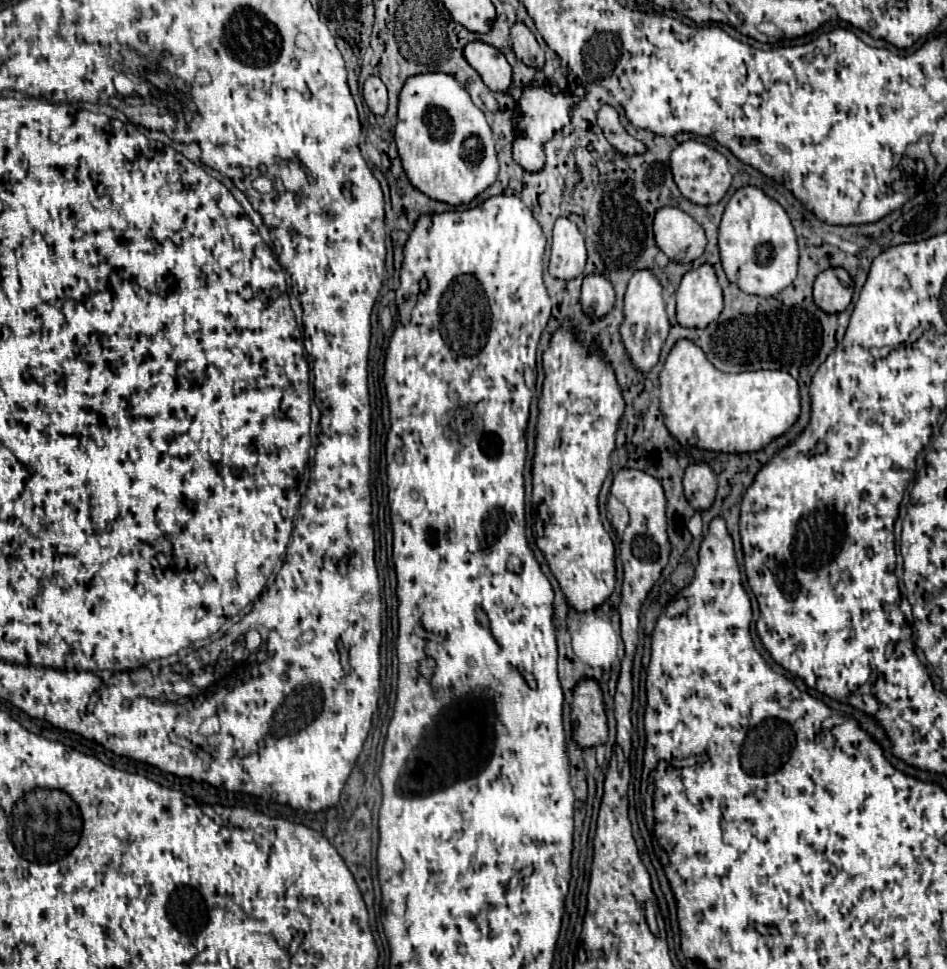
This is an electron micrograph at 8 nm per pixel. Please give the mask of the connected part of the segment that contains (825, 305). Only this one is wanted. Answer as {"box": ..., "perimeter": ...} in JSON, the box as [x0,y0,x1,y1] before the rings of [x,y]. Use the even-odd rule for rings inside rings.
{"box":[814,268,854,314],"perimeter":[[[828,268],[814,280],[814,302],[828,314],[842,312],[854,292],[854,282],[844,268]]]}

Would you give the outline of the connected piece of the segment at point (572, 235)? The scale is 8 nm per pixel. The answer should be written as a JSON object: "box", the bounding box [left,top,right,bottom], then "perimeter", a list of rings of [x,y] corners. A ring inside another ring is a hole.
{"box":[548,218,586,278],"perimeter":[[[558,218],[554,224],[554,242],[548,272],[556,278],[576,278],[584,272],[586,242],[582,232],[568,218]]]}

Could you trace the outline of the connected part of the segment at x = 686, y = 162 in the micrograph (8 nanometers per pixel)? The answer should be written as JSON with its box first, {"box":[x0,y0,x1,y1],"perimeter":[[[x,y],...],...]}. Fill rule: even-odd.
{"box":[670,140,732,206],"perimeter":[[[686,140],[672,150],[670,168],[674,174],[674,182],[680,188],[682,196],[686,196],[694,204],[704,204],[704,206],[718,204],[724,198],[724,194],[728,192],[730,182],[732,182],[732,174],[728,170],[726,156],[720,154],[718,150],[710,148],[708,144],[696,142],[696,140]]]}

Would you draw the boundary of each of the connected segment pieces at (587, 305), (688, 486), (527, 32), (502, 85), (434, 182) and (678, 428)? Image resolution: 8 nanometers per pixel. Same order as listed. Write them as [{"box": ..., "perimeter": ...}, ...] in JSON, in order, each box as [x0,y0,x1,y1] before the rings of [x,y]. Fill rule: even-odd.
[{"box":[582,274,614,318],"perimeter":[[[588,274],[582,284],[582,310],[594,318],[608,314],[614,306],[614,284],[604,274]]]},{"box":[684,462,718,510],"perimeter":[[[698,462],[686,468],[684,472],[684,494],[686,500],[696,510],[706,510],[712,506],[716,496],[718,482],[714,478],[714,470],[706,466],[706,462]]]},{"box":[510,22,544,68],"perimeter":[[[516,22],[510,28],[510,40],[512,40],[512,50],[516,52],[518,60],[522,60],[528,66],[542,68],[542,64],[544,64],[544,50],[540,48],[540,44],[536,42],[532,30],[526,24]]]},{"box":[464,40,512,92],"perimeter":[[[472,40],[464,46],[464,58],[480,74],[480,78],[490,90],[508,92],[512,84],[512,68],[502,52],[498,52],[486,42]]]},{"box":[394,72,498,206],"perimeter":[[[442,72],[408,78],[398,98],[398,124],[394,140],[412,186],[450,206],[468,204],[498,176],[492,130],[482,110],[454,76]]]},{"box":[660,338,800,452],"perimeter":[[[682,338],[670,350],[660,372],[660,410],[664,414],[666,428],[682,446],[698,446],[716,452],[756,452],[796,422],[800,414],[798,382],[782,370],[722,374],[708,362],[700,346]]]}]

